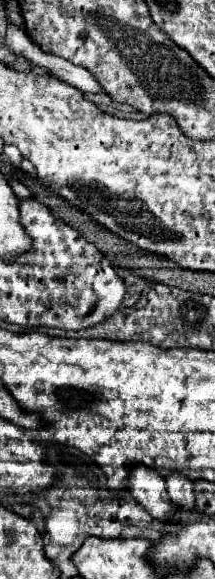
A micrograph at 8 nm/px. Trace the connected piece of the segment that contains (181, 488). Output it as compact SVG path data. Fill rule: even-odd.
M171 472L167 478L167 490L173 500L183 510L193 510L195 508L195 494L193 494L193 482L185 480L183 476L177 476L177 472Z

